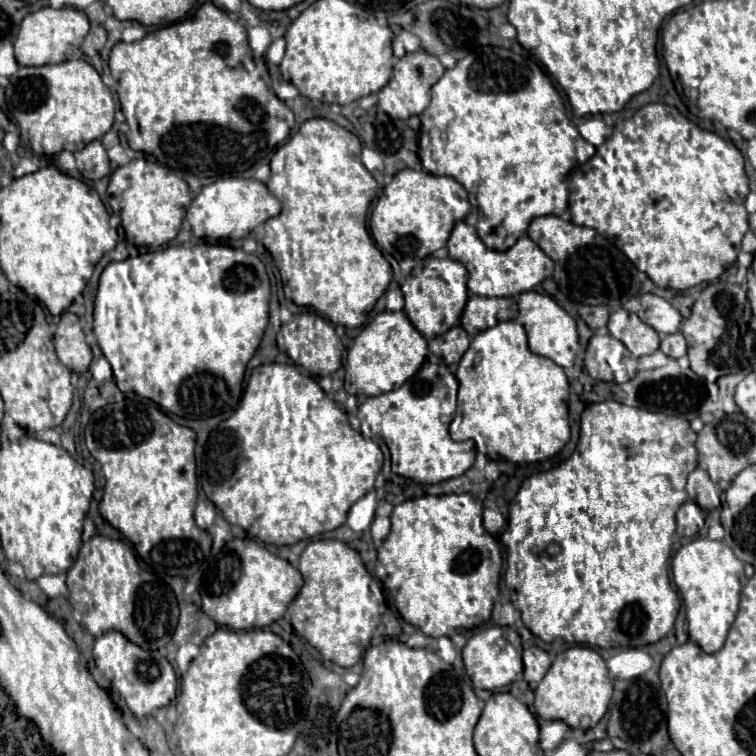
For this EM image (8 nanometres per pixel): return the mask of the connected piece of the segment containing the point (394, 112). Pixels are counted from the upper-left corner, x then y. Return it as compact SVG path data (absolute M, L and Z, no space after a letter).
M418 50L412 54L406 54L404 58L398 58L394 62L394 74L390 82L378 92L378 106L396 120L408 120L410 116L420 116L424 108L430 104L430 90L440 80L440 76L446 72L446 68L440 64L440 60L426 50Z

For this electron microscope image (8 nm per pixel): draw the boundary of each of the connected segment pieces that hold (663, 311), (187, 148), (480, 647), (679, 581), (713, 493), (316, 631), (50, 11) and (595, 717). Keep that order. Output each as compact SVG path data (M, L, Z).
M642 294L640 302L642 302L642 306L638 310L638 316L644 324L652 326L658 334L678 332L678 328L682 324L682 316L670 302L666 302L660 296L654 296L654 294Z
M206 2L197 9L195 15L191 18L186 18L182 22L176 22L172 26L164 26L152 34L148 34L146 38L138 40L138 42L132 42L132 44L116 44L110 52L110 74L116 74L116 82L118 82L118 98L120 98L120 106L122 106L122 112L126 116L126 122L130 126L128 130L128 144L132 150L140 150L140 152L146 152L146 154L152 154L160 164L172 168L172 170L180 170L180 172L190 172L190 174L196 174L198 178L220 178L220 176L238 176L242 174L244 170L248 170L252 164L256 164L258 160L266 158L268 154L274 152L274 148L284 142L290 134L290 126L284 122L284 120L278 120L274 116L270 116L266 112L266 104L268 104L268 98L270 98L270 90L268 86L264 84L264 80L260 78L252 58L250 58L250 46L248 46L248 36L246 36L246 28L236 22L236 20L230 20L228 14L224 14L220 8L216 8L212 2Z
M490 626L476 632L462 650L464 668L474 684L474 688L496 690L512 684L522 672L522 644L520 636L508 626Z
M696 538L676 552L671 562L671 574L686 610L690 640L708 654L718 652L724 646L728 630L738 612L744 564L724 542Z
M696 468L688 476L688 496L694 504L698 504L702 510L712 510L720 506L720 488L710 480L708 472L702 468Z
M340 540L310 542L300 556L298 570L302 572L304 586L302 586L300 594L296 596L296 600L288 606L288 614L290 614L294 632L298 636L306 638L322 654L324 660L330 660L330 662L334 662L338 666L346 666L346 668L354 666L362 658L362 652L366 652L366 648L370 646L372 634L380 623L380 616L387 610L380 583L368 574L360 554Z
M42 8L34 14L28 14L22 20L18 38L14 42L16 62L20 66L46 66L46 64L60 64L70 60L74 52L82 46L84 36L90 30L88 16L76 8Z
M572 646L556 656L546 676L536 688L534 708L544 720L562 720L570 728L595 727L606 714L612 698L612 680L604 658L586 646Z

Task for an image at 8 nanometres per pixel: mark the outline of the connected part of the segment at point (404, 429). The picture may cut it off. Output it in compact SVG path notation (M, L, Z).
M426 362L414 378L398 390L366 398L358 410L360 431L364 436L382 436L390 448L391 470L420 484L438 484L462 476L476 458L476 444L472 440L454 442L448 426L456 412L458 380L446 364Z

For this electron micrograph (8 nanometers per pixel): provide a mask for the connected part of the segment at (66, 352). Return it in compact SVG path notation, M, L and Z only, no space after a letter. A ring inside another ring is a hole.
M64 312L58 322L58 330L54 336L56 356L58 360L76 374L84 374L92 362L90 346L84 340L84 332L80 328L78 316L72 312Z

